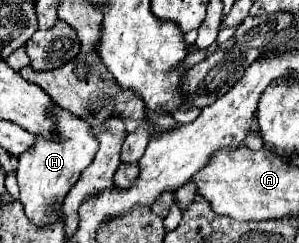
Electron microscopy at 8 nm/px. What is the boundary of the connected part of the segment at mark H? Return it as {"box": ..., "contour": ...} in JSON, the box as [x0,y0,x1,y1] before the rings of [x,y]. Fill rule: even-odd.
{"box":[17,105,97,227],"contour":[[[59,105],[55,107],[55,121],[57,121],[57,131],[61,135],[61,141],[51,141],[37,137],[35,147],[19,157],[19,169],[17,169],[17,183],[19,183],[19,199],[23,203],[25,215],[37,225],[37,227],[47,227],[61,219],[63,211],[63,197],[69,193],[71,185],[79,179],[79,173],[93,161],[97,153],[97,139],[91,137],[89,125],[75,117],[73,113],[61,109]]]}

